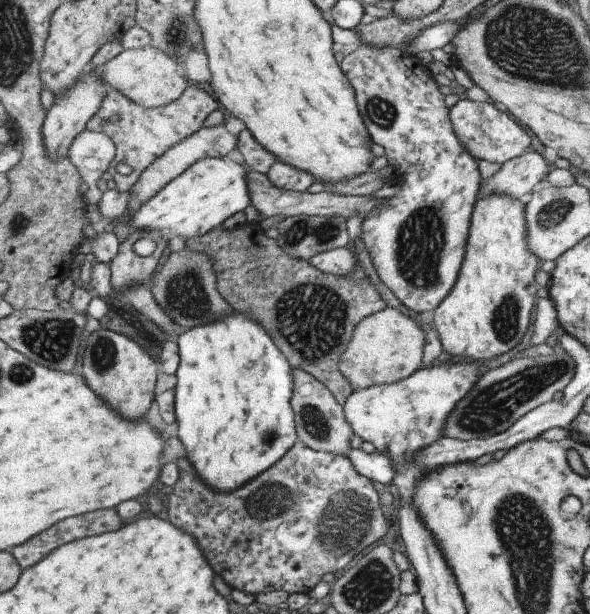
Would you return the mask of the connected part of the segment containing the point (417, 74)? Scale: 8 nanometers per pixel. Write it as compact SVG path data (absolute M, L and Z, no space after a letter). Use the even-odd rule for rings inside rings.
M359 45L349 54L346 54L340 63L344 69L348 80L352 83L353 89L356 91L356 98L360 105L360 112L364 117L365 125L369 130L370 136L374 143L378 143L385 149L385 156L389 161L389 165L395 169L395 176L401 182L401 188L392 197L385 198L386 201L369 216L365 217L363 224L363 239L370 251L374 264L376 265L377 274L388 285L388 288L407 306L409 309L421 314L422 316L432 315L445 298L453 291L458 282L462 265L468 252L468 239L470 236L470 227L472 224L472 215L474 207L480 196L480 187L483 183L481 179L481 171L477 165L478 159L464 147L464 143L460 140L459 134L453 127L450 113L451 107L447 107L445 103L445 94L441 93L431 71L426 67L426 57L405 53L399 48L385 48L380 50L377 47L368 45Z

